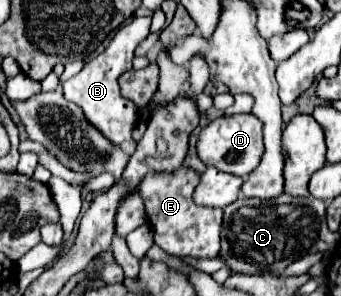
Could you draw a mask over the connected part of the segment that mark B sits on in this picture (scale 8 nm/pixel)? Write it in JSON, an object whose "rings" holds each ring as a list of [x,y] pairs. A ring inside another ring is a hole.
{"rings":[[[148,16],[134,18],[130,24],[122,26],[116,32],[116,36],[112,38],[112,42],[108,44],[108,48],[102,54],[88,60],[88,64],[84,66],[84,70],[80,74],[76,74],[64,82],[66,98],[76,102],[78,106],[82,106],[84,116],[116,146],[120,146],[124,140],[132,138],[130,134],[132,134],[132,128],[136,126],[136,120],[138,120],[136,106],[132,102],[128,102],[126,98],[122,98],[122,94],[120,94],[118,78],[126,70],[132,70],[134,50],[148,34],[150,34],[150,18]]]}

